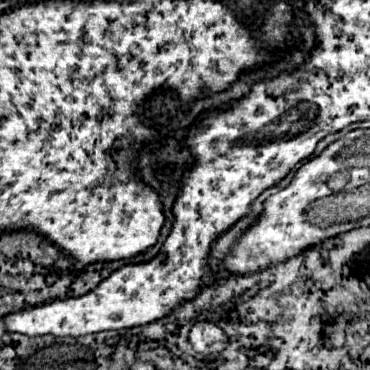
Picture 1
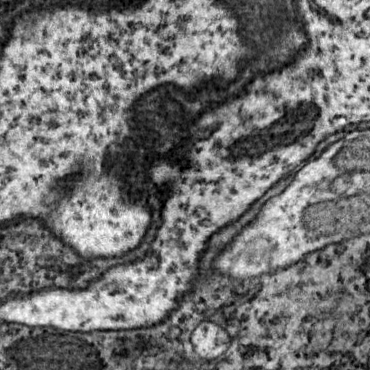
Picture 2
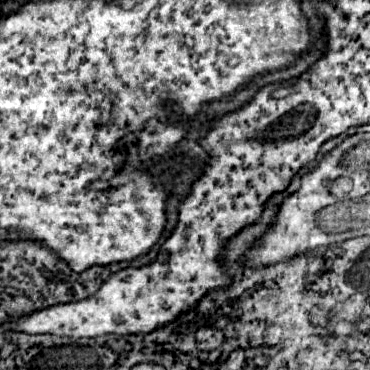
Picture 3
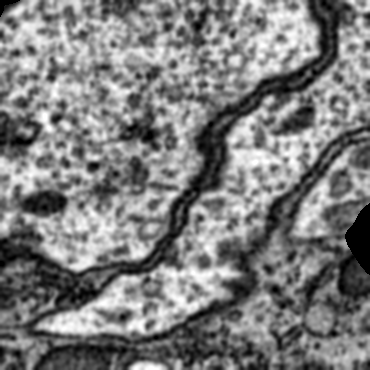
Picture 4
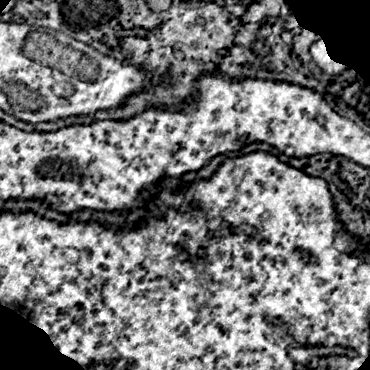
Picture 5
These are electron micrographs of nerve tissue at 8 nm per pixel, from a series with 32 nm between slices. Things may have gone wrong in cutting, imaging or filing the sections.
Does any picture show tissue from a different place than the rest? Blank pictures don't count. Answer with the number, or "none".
none

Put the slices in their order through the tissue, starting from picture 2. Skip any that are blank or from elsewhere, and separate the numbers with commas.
2, 1, 3, 5, 4

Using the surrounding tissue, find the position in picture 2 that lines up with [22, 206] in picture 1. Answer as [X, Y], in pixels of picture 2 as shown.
[23, 204]

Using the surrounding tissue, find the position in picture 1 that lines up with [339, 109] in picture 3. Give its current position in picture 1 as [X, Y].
[339, 108]

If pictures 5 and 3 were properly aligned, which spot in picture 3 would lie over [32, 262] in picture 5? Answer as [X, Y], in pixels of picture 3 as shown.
[260, 31]

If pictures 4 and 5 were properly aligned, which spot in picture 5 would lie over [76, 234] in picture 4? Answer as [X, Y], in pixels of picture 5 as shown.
[301, 212]

